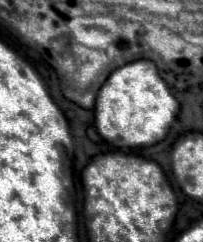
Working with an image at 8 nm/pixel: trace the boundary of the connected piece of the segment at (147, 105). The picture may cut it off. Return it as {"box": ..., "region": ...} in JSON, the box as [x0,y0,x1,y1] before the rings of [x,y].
{"box":[96,60,178,150],"region":[[[136,60],[116,68],[96,96],[96,130],[118,150],[138,146],[152,146],[160,142],[178,114],[178,102],[170,94],[166,82],[160,78],[158,68],[150,60]]]}

